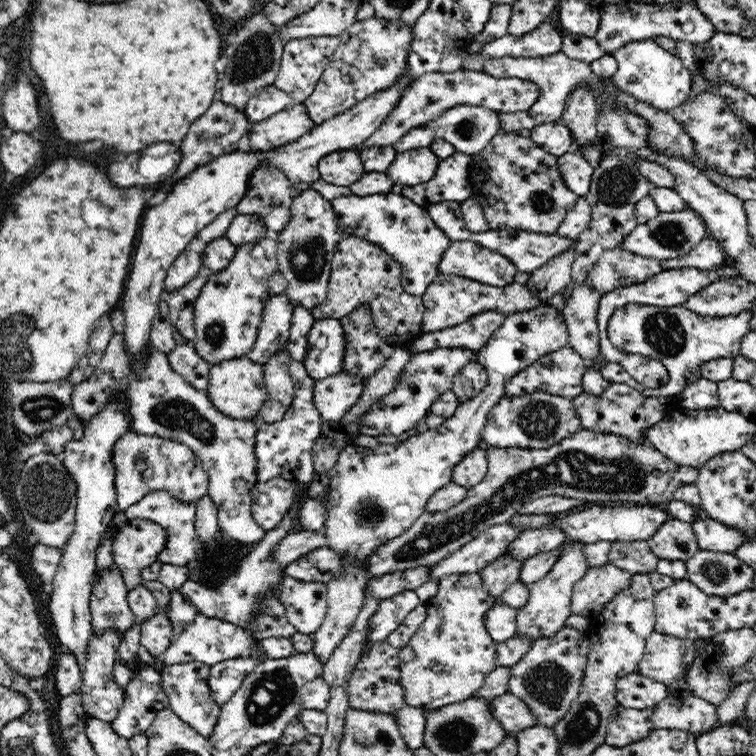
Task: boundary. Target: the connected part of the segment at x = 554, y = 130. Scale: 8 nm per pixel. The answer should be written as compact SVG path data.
M562 120L536 126L531 133L529 138L534 144L538 144L544 153L548 152L557 158L576 147L570 129L564 126Z

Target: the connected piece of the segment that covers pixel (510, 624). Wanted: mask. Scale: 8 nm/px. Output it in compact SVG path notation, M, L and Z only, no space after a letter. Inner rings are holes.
M500 601L496 602L485 614L486 630L495 641L505 642L517 634L517 610Z

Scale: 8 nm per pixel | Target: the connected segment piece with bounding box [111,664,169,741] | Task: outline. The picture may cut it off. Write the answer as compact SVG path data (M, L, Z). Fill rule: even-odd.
M145 664L137 668L125 687L123 703L118 717L111 722L111 728L118 736L129 741L134 734L145 733L160 710L169 708L169 700L166 691L162 689L162 677L158 669Z

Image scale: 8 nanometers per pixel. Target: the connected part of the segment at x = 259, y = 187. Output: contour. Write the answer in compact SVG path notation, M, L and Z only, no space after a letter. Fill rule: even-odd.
M263 164L254 170L254 174L248 179L248 186L242 200L236 204L237 214L255 214L266 229L265 238L277 241L280 232L290 222L291 204L295 196L298 196L299 190L294 183L288 179L284 172L278 168L271 167L270 164Z

